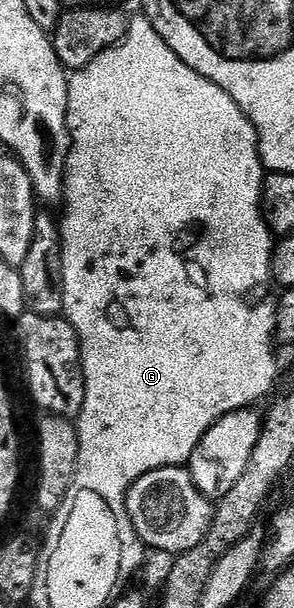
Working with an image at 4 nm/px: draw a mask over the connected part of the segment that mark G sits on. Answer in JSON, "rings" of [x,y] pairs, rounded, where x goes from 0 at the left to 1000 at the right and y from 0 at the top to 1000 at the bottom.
{"rings":[[[493,26],[466,28],[446,28],[439,31],[429,59],[398,76],[381,77],[378,82],[340,86],[340,92],[327,92],[327,99],[313,99],[286,112],[255,115],[235,123],[238,143],[231,145],[231,191],[224,192],[224,202],[238,207],[238,255],[224,265],[224,317],[218,321],[224,360],[214,357],[204,365],[211,382],[211,472],[218,474],[218,500],[211,507],[224,528],[248,533],[252,544],[265,549],[265,564],[279,574],[286,632],[293,633],[286,671],[265,679],[259,689],[265,725],[279,730],[272,750],[265,752],[265,775],[238,804],[238,816],[224,822],[218,844],[228,849],[259,849],[252,855],[279,855],[279,849],[320,852],[299,842],[361,842],[361,845],[327,845],[327,859],[333,855],[388,855],[395,859],[401,905],[415,905],[415,934],[408,934],[408,947],[401,947],[401,957],[408,961],[395,961],[395,969],[405,972],[446,962],[446,949],[483,931],[483,910],[490,910],[483,890],[473,888],[469,878],[456,872],[456,863],[435,849],[435,836],[429,834],[429,816],[439,813],[449,796],[463,796],[463,789],[476,789],[476,783],[500,780],[514,770],[534,770],[541,766],[619,766],[622,763],[643,762],[667,730],[680,730],[680,724],[701,715],[707,704],[735,699],[765,681],[874,669],[881,666],[874,661],[888,655],[912,653],[908,656],[915,656],[922,653],[918,640],[929,638],[932,627],[946,622],[946,595],[932,590],[946,505],[929,488],[922,492],[905,490],[905,470],[891,465],[905,462],[915,465],[932,454],[925,447],[925,428],[932,426],[932,400],[939,391],[935,387],[918,383],[905,359],[891,354],[898,275],[891,258],[878,248],[878,219],[864,214],[861,204],[837,194],[833,184],[796,169],[789,158],[776,158],[776,151],[762,151],[745,141],[721,138],[704,128],[667,120],[663,115],[639,112],[639,105],[626,105],[626,99],[612,99],[612,92],[599,92],[599,86],[585,86],[585,79],[571,79],[571,72],[558,72],[544,53],[531,53],[520,39]]]}

